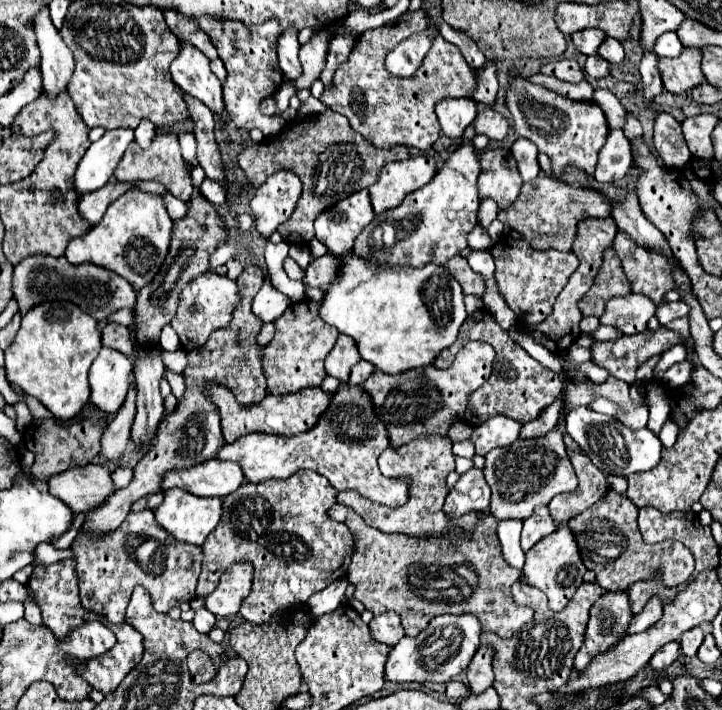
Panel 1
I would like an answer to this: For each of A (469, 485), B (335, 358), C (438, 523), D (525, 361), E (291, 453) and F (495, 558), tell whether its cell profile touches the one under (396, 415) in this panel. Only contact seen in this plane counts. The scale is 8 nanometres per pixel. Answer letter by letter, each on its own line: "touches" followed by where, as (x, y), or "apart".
A: apart
B: apart
C: touches (415, 439)
D: touches (487, 378)
E: touches (375, 414)
F: apart

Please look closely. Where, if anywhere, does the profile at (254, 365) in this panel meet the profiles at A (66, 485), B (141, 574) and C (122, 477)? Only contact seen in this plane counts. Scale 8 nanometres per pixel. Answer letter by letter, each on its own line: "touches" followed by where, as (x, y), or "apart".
A: touches (102, 503)
B: touches (106, 532)
C: touches (128, 483)

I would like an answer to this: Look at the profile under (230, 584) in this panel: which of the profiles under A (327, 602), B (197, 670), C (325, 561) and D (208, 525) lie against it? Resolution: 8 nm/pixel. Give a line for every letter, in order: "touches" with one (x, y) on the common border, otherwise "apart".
A: apart
B: apart
C: touches (225, 570)
D: apart

